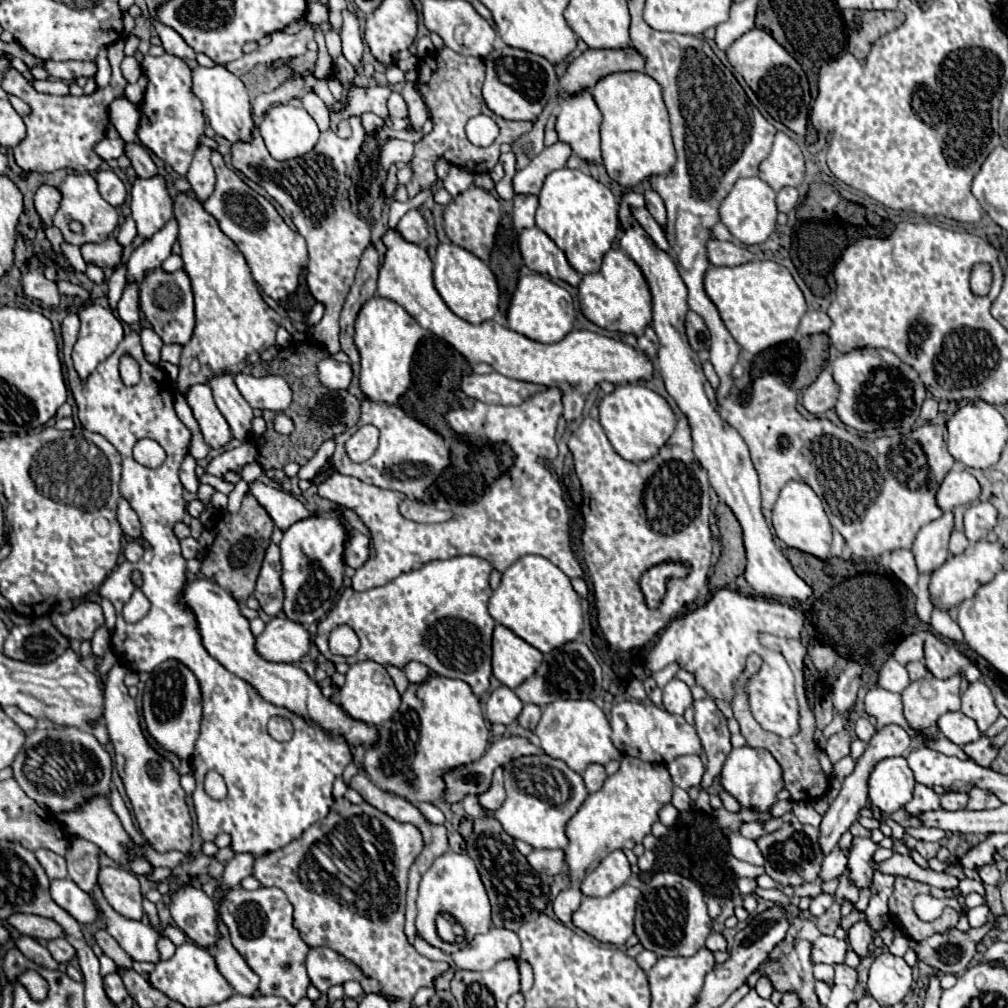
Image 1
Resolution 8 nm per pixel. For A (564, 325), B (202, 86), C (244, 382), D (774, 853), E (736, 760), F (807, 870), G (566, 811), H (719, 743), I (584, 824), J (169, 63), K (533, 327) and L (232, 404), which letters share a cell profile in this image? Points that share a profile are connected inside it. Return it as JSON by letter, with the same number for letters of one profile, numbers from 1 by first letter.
{"A":1,"B":2,"C":3,"D":4,"E":5,"F":4,"G":6,"H":7,"I":8,"J":9,"K":1,"L":10}

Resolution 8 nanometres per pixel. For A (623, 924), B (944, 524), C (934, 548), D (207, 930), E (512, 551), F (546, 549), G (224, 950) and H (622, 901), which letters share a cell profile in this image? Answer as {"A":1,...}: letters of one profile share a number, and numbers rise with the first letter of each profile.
{"A":1,"B":2,"C":2,"D":3,"E":4,"F":4,"G":5,"H":1}

